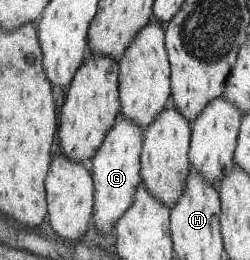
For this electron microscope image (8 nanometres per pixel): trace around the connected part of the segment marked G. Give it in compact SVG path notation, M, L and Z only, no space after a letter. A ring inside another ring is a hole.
M121 113L116 118L116 125L109 130L104 145L97 150L97 155L92 159L90 165L93 168L93 179L96 180L96 217L93 218L95 228L103 234L111 234L113 226L117 225L126 213L129 206L135 200L139 178L139 154L141 153L141 142L143 141L143 130L133 120Z

